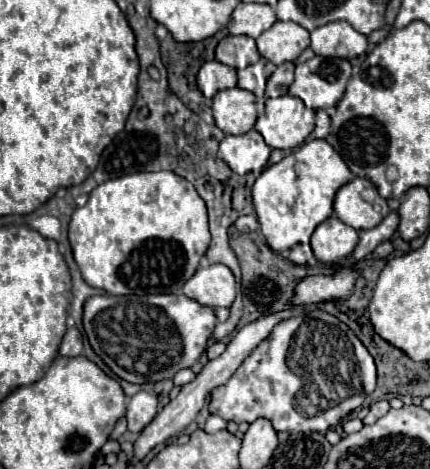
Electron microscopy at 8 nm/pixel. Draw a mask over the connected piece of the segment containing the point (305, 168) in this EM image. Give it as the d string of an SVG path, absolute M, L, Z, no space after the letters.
M325 139L307 141L295 151L291 151L287 157L283 157L279 163L267 167L253 185L253 205L255 205L257 221L261 225L261 233L265 235L267 245L273 251L289 251L297 243L309 243L309 237L315 231L315 227L333 213L333 197L337 189L349 183L353 177L355 175L349 171L341 155Z

